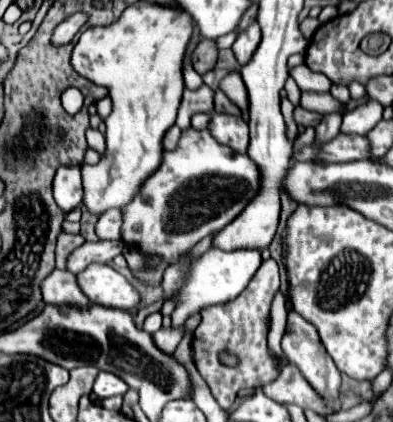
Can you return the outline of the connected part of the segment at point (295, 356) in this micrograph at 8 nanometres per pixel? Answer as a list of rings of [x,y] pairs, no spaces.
[[[289,311],[287,329],[285,329],[281,347],[283,347],[285,359],[287,359],[289,363],[293,363],[293,365],[299,367],[299,371],[301,371],[303,377],[313,385],[313,389],[315,389],[317,393],[321,393],[321,397],[327,397],[327,401],[335,401],[335,405],[339,405],[341,373],[339,373],[339,369],[335,367],[335,363],[331,361],[331,357],[329,357],[329,353],[325,351],[323,343],[319,341],[317,329],[315,329],[309,321],[305,321],[299,313],[295,313],[295,311]]]

